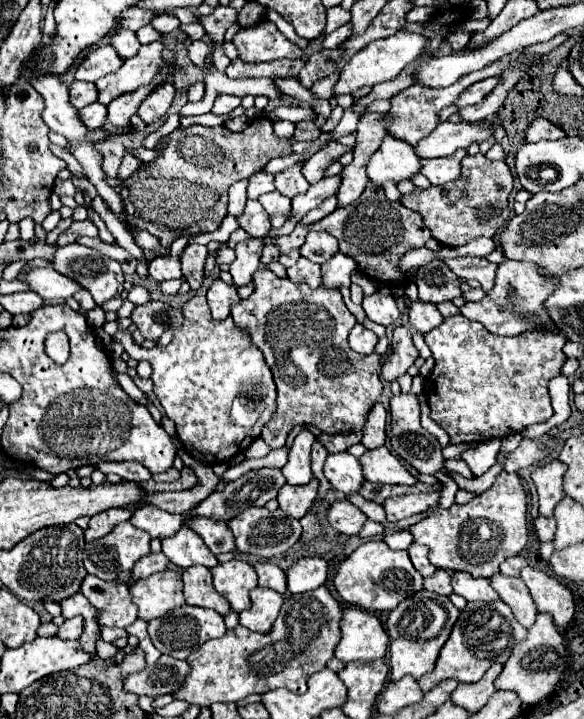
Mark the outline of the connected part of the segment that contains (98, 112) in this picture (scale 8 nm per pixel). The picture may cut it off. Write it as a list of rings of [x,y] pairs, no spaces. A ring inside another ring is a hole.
[[[93,102],[79,110],[79,118],[87,128],[101,128],[105,120],[105,112],[107,112],[107,106]]]

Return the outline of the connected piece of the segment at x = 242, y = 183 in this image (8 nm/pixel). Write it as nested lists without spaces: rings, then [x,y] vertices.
[[[239,180],[229,188],[229,214],[233,214],[233,216],[241,214],[241,208],[247,200],[245,188],[247,188],[247,180]]]

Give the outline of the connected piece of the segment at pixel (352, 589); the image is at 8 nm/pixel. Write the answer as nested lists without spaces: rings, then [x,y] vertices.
[[[369,540],[361,544],[349,558],[339,566],[333,584],[339,596],[353,606],[359,606],[369,612],[393,610],[401,600],[411,596],[411,592],[423,590],[423,576],[413,568],[409,554],[405,550],[391,550],[381,540]]]

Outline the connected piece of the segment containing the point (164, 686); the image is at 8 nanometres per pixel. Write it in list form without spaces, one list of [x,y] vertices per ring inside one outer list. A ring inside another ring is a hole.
[[[161,656],[155,664],[149,664],[141,672],[133,672],[125,676],[123,688],[137,696],[161,696],[171,694],[177,684],[185,678],[185,672],[189,672],[189,666],[185,660],[177,660],[171,656]]]

